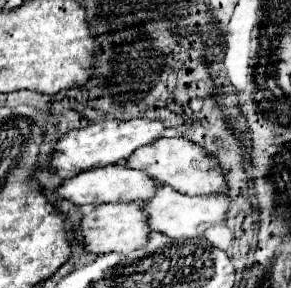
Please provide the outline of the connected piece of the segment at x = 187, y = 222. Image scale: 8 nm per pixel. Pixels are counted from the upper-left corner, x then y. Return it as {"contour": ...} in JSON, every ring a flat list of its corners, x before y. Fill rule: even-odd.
{"contour":[[164,184,158,188,156,196,142,202,142,206,148,214,148,222,150,222,152,230,164,232,170,238,196,238,196,236,202,236,212,226,226,224,226,212,230,208,230,198,226,194,186,196]]}

